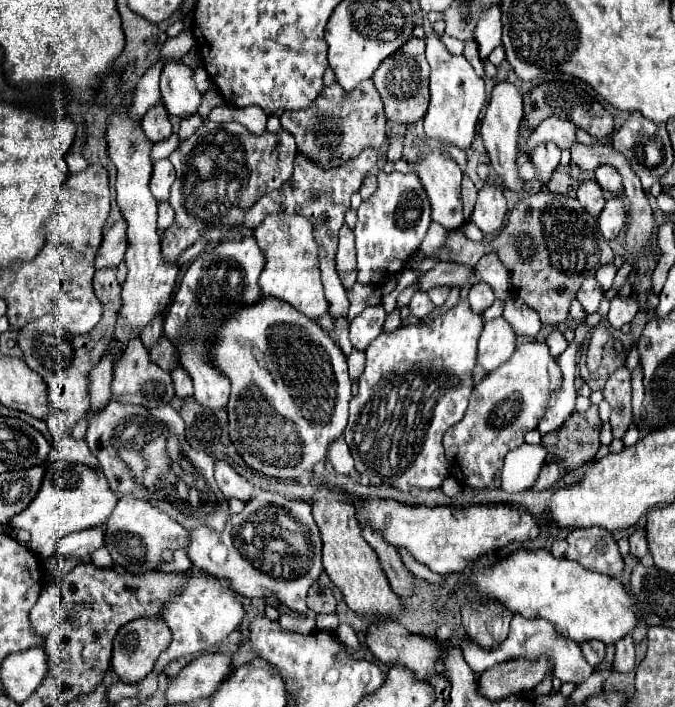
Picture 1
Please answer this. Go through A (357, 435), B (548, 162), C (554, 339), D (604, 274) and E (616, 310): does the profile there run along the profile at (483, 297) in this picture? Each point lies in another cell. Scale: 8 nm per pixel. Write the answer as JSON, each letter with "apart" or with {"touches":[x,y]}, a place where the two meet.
{"A":{"touches":[470,308]},"B":"apart","C":"apart","D":"apart","E":"apart"}

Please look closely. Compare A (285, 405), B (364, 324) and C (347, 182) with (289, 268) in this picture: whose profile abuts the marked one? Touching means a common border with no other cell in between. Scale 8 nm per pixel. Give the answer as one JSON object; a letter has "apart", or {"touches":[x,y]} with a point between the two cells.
{"A":{"touches":[291,307]},"B":"apart","C":{"touches":[316,244]}}

